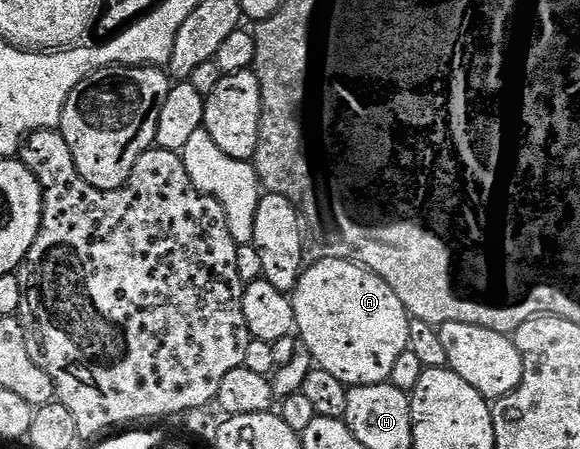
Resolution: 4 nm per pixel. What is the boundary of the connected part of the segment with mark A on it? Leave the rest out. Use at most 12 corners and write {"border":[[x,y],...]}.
{"border":[[350,260],[301,270],[299,342],[348,388],[388,382],[410,316]]}

